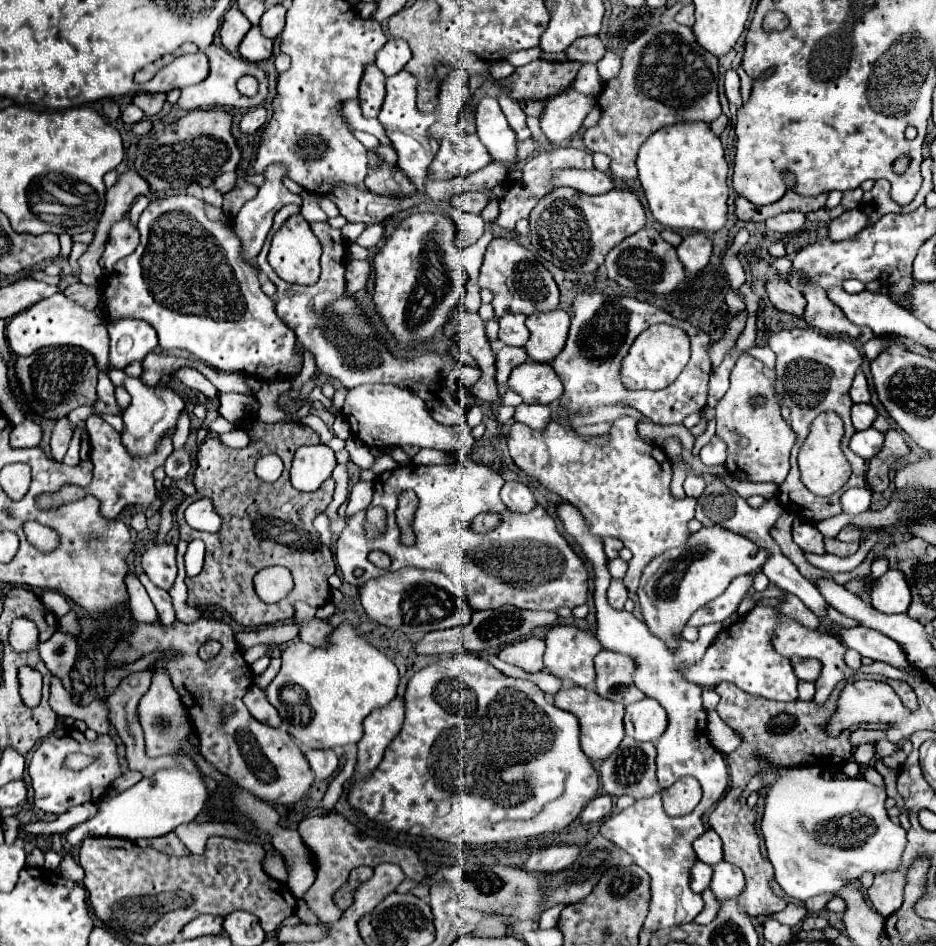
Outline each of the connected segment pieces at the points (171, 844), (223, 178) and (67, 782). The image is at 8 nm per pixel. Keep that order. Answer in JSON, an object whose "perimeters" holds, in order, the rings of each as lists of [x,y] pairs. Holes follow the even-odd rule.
{"perimeters":[[[[168,833],[164,837],[156,839],[156,849],[160,853],[172,855],[172,857],[186,857],[190,851],[186,849],[186,845],[176,837],[176,833]]],[[[226,172],[218,175],[218,177],[214,180],[214,184],[218,191],[225,194],[234,188],[236,179],[236,172]]],[[[58,727],[54,729],[34,751],[34,757],[30,761],[28,773],[32,777],[34,787],[34,805],[38,809],[52,809],[52,813],[66,813],[70,807],[84,805],[84,803],[96,803],[100,801],[112,783],[122,775],[118,755],[116,755],[116,743],[110,734],[99,734],[95,741],[88,741],[82,731],[76,727]],[[68,753],[86,753],[94,757],[94,763],[86,767],[86,771],[68,771],[62,767]]]]}

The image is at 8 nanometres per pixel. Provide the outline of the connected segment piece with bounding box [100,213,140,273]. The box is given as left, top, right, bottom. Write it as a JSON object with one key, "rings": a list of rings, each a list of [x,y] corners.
{"rings":[[[126,213],[108,231],[108,239],[106,239],[106,245],[104,245],[104,255],[102,255],[102,261],[100,261],[102,269],[110,273],[116,261],[120,261],[122,257],[126,257],[128,253],[132,253],[136,249],[138,241],[140,241],[138,227],[132,225],[132,221],[130,221],[130,217]]]}

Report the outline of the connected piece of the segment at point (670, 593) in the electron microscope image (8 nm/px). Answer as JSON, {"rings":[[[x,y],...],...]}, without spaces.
{"rings":[[[720,525],[704,527],[698,533],[692,533],[686,545],[658,555],[644,569],[638,587],[638,607],[644,623],[648,623],[648,629],[652,629],[652,633],[656,633],[656,637],[660,637],[668,649],[676,651],[688,617],[708,601],[722,595],[734,577],[758,571],[766,557],[768,553],[764,553],[752,541]]]}

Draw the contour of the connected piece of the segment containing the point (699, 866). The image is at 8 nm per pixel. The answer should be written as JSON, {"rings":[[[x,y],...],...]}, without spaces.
{"rings":[[[698,861],[692,867],[692,875],[690,875],[690,887],[692,887],[692,891],[694,893],[702,893],[704,889],[710,887],[710,879],[712,879],[712,867]]]}

